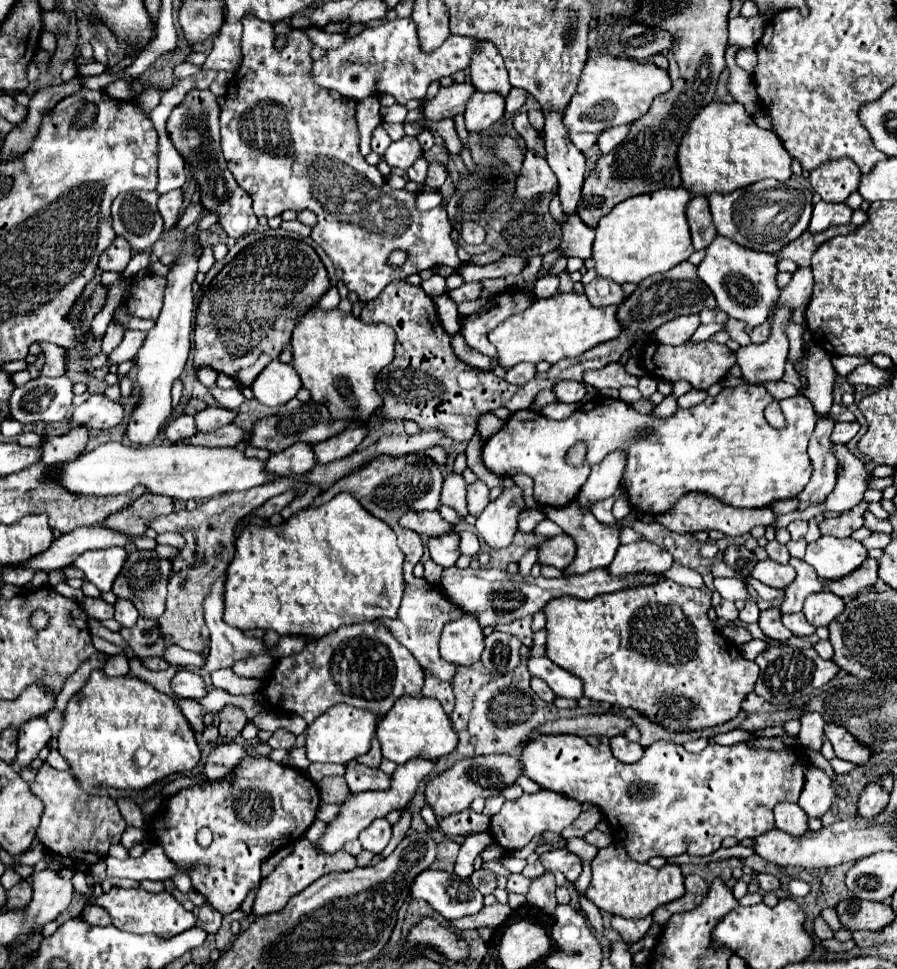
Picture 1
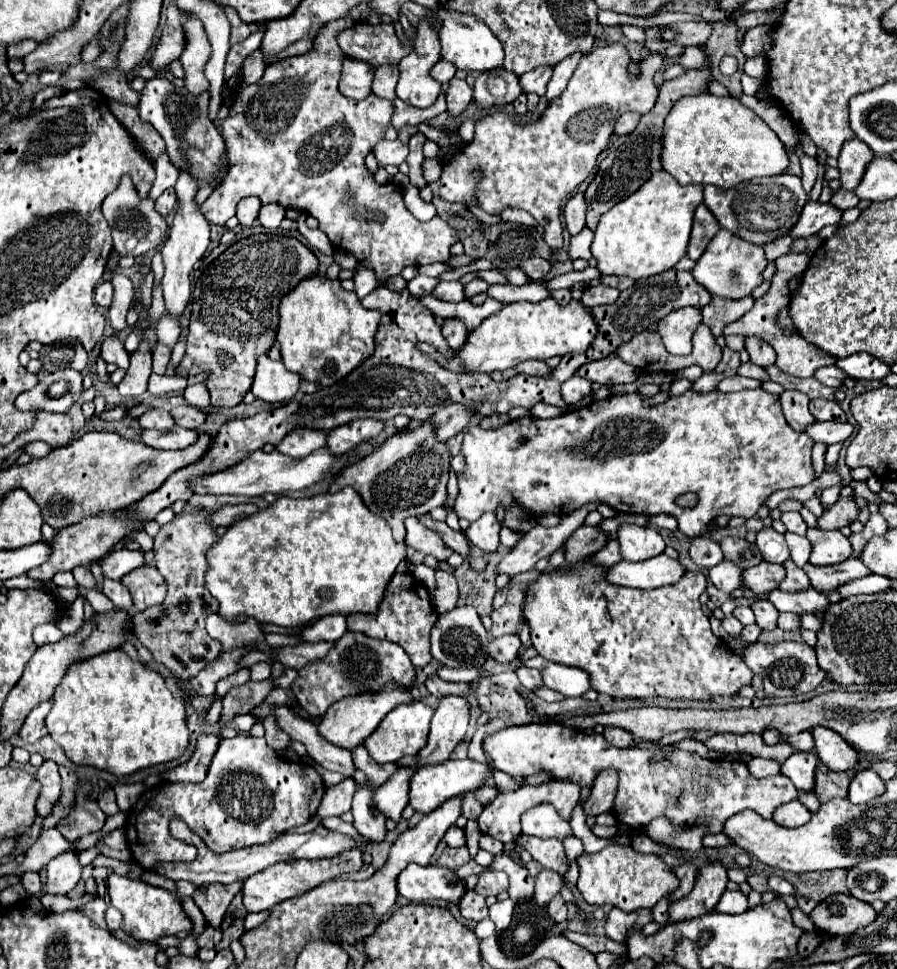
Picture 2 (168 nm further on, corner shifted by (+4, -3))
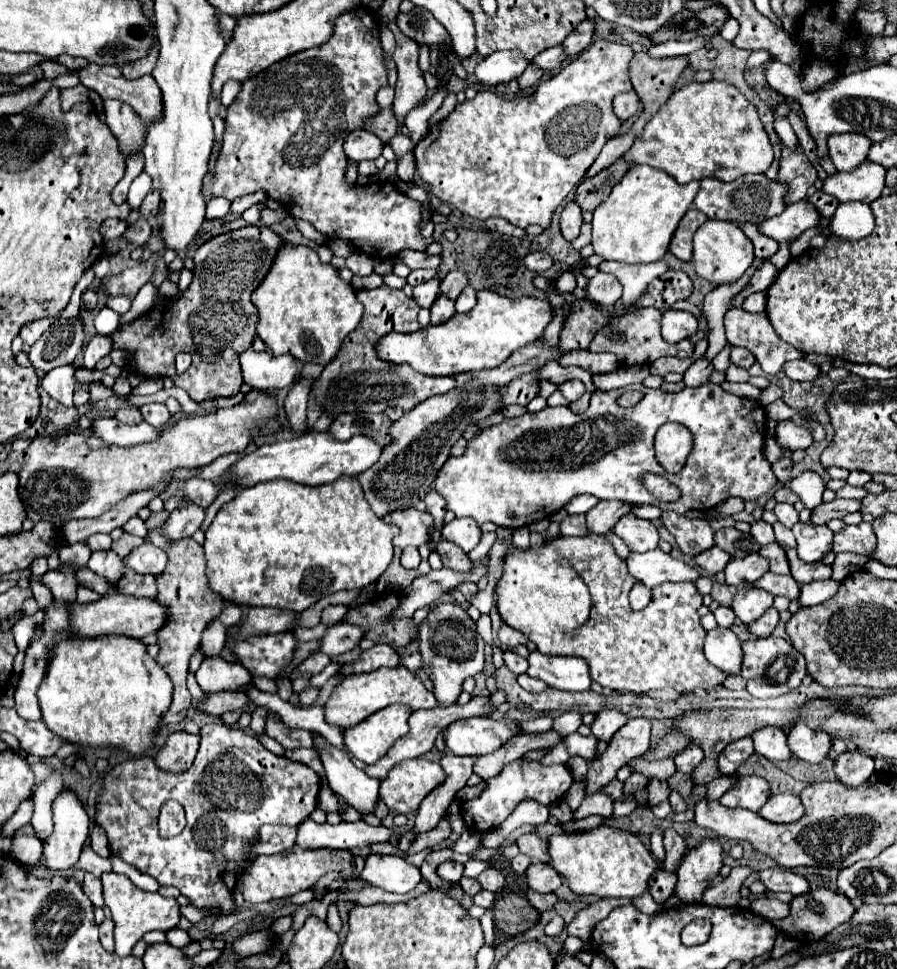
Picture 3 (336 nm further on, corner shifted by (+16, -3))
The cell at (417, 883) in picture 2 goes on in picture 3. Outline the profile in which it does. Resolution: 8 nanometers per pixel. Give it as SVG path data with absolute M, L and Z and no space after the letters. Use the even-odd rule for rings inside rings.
M368 855L360 877L392 893L408 893L422 881L420 869L398 855Z

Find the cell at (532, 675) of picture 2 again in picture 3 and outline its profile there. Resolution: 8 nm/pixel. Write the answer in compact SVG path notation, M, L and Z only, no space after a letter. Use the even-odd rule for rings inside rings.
M504 651L504 665L506 665L516 677L522 675L522 673L526 673L526 669L528 669L528 661L522 659L522 657L518 657L518 655L514 655L512 651Z

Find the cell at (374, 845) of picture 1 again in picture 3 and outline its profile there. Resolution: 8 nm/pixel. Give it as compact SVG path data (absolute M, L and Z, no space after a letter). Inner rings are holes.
M314 733L314 741L320 749L320 759L326 771L328 785L350 805L354 807L362 817L374 815L376 805L380 801L378 787L380 781L368 777L362 769L358 769L350 757L332 745L318 733Z

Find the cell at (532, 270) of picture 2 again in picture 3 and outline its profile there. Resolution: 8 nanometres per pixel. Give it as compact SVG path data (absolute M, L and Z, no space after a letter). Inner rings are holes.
M530 253L530 255L524 257L526 269L530 269L530 271L534 271L534 273L544 273L544 271L548 271L548 269L552 267L552 263L554 263L552 257L546 255L546 253Z

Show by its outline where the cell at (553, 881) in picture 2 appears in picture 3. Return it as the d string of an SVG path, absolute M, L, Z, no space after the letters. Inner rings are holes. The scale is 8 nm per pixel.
M532 863L526 869L526 879L528 879L528 887L540 893L554 893L562 885L560 875L546 863Z

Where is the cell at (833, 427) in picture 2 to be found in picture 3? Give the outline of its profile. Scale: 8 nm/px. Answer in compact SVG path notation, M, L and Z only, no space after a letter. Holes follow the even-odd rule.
M786 419L780 421L776 427L776 441L780 447L788 447L792 451L808 449L812 445L812 429L798 425L792 419Z

